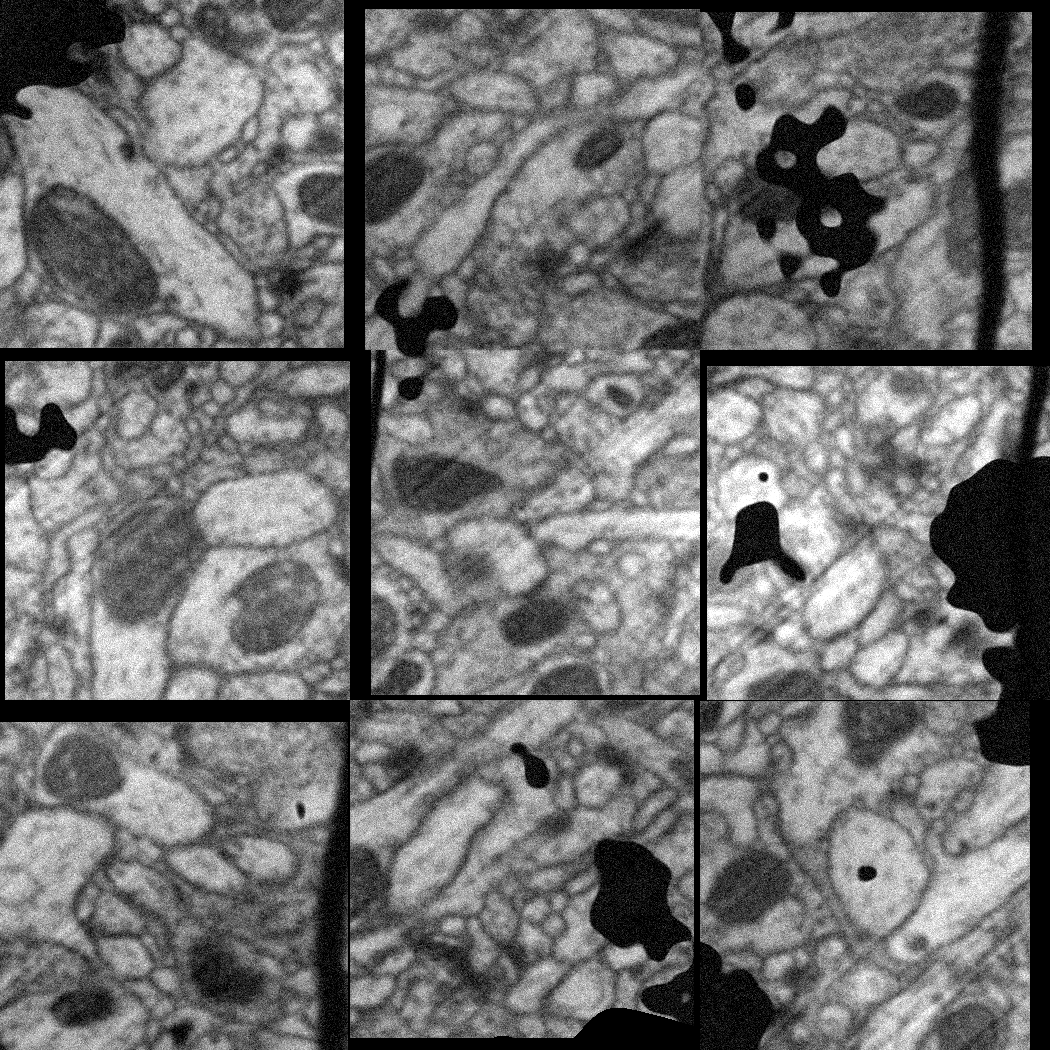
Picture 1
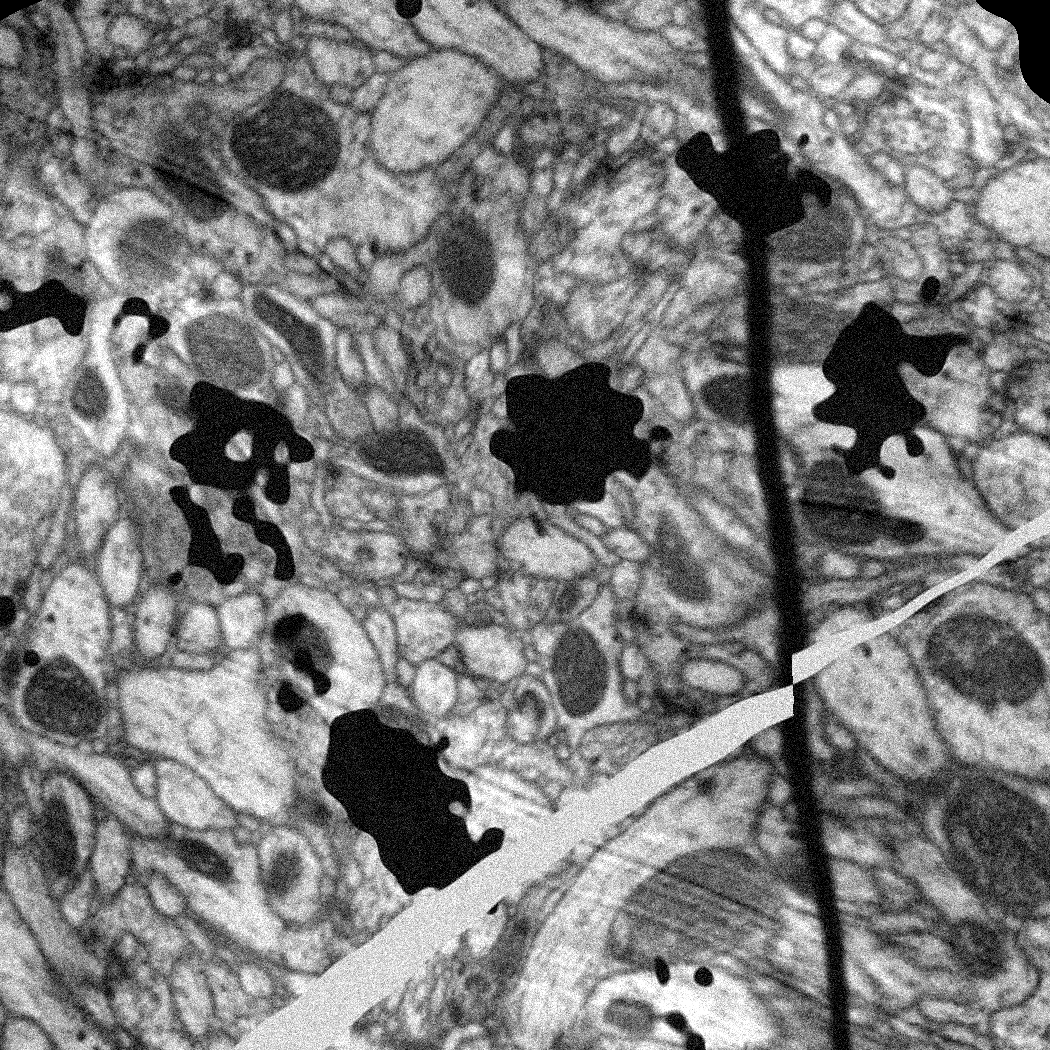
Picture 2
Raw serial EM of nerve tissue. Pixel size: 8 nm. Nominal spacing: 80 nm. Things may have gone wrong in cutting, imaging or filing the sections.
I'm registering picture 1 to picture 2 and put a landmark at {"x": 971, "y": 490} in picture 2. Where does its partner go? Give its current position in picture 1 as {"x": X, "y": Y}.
{"x": 767, "y": 285}

